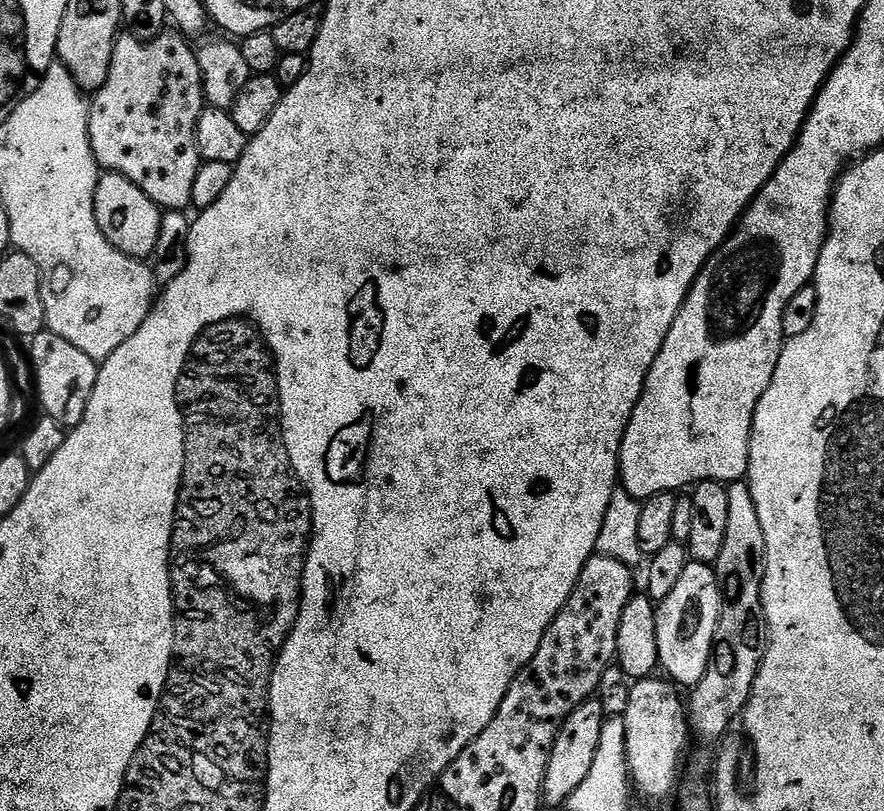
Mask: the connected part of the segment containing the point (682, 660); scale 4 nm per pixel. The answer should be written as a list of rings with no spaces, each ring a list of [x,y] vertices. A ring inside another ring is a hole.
[[[689,562],[678,586],[674,586],[672,593],[659,601],[656,610],[658,654],[660,668],[669,681],[680,686],[695,686],[706,674],[712,657],[714,630],[720,617],[721,599],[715,567],[711,564]]]

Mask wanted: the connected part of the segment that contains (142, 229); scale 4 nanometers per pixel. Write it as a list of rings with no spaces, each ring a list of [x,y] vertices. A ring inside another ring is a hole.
[[[104,172],[94,194],[94,214],[102,234],[106,234],[108,241],[122,250],[122,254],[148,258],[158,246],[162,209],[146,198],[146,194],[142,194],[142,190],[138,190],[130,178],[117,172]]]

